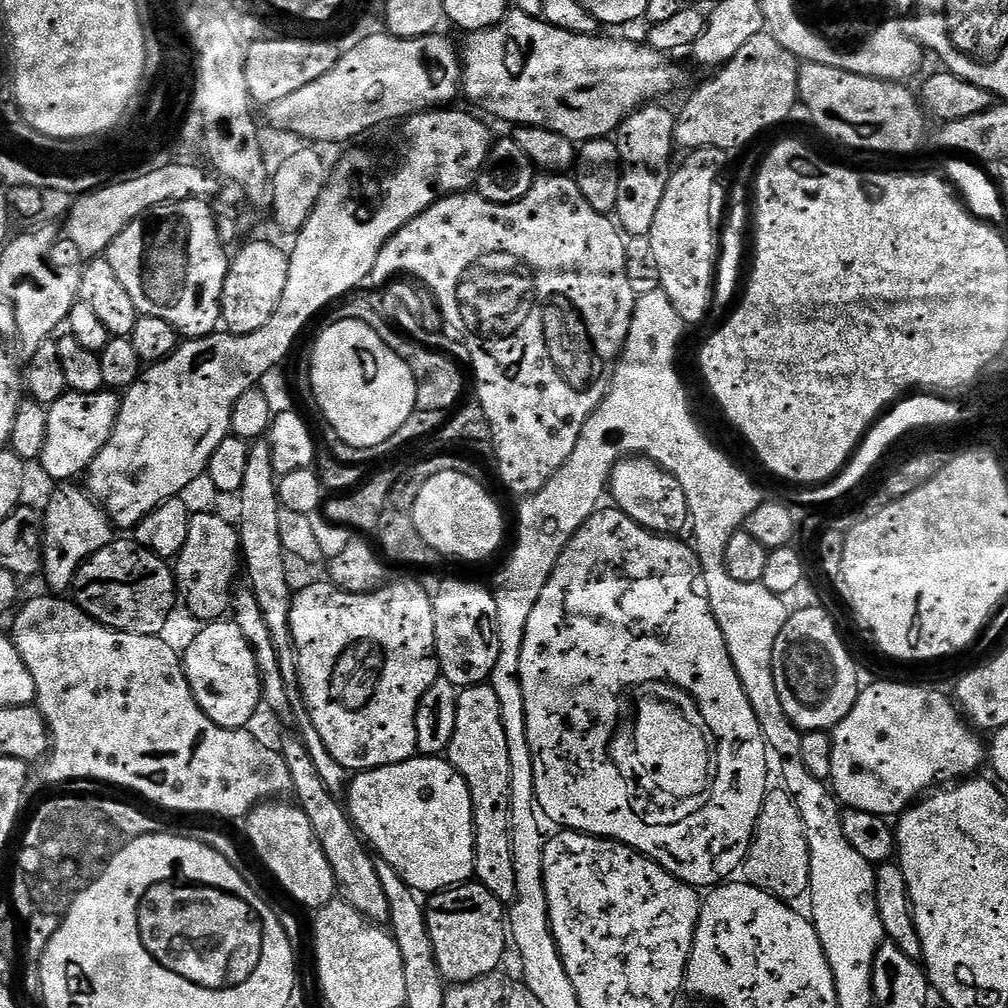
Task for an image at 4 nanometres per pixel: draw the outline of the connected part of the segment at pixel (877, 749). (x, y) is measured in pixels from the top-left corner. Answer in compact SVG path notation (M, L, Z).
M881 678L869 688L868 685L861 687L850 714L831 729L834 766L830 787L845 809L866 810L866 814L896 818L907 812L929 790L949 782L963 781L979 773L976 771L980 763L983 760L985 763L985 741L983 744L979 740L981 737L969 727L959 707L940 692L906 683Z

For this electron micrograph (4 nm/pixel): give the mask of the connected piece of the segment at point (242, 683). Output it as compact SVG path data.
M228 618L205 623L182 659L184 673L200 709L218 726L247 729L256 707L262 704L261 686L255 652L239 626Z

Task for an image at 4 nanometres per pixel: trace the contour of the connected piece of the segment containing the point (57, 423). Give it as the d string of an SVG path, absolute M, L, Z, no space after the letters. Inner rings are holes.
M67 391L58 402L47 405L46 446L42 446L39 467L44 467L52 482L72 482L83 477L110 438L120 413L121 397L115 391L94 394Z

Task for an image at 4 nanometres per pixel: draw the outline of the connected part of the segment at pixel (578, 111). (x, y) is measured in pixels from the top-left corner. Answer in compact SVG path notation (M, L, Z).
M510 10L494 26L486 30L469 32L463 37L464 48L462 44L462 92L466 97L469 96L480 108L485 108L492 116L497 116L500 120L509 120L512 126L523 126L533 124L539 128L549 128L574 142L583 142L585 140L599 140L608 138L619 128L620 123L627 118L631 112L637 112L649 102L659 101L659 96L664 96L667 92L672 92L680 84L680 68L676 64L671 64L669 57L662 52L656 52L648 47L647 43L640 42L635 44L632 40L607 40L604 34L593 34L583 36L562 30L553 24L547 24L545 20L538 16L527 16L521 12Z

